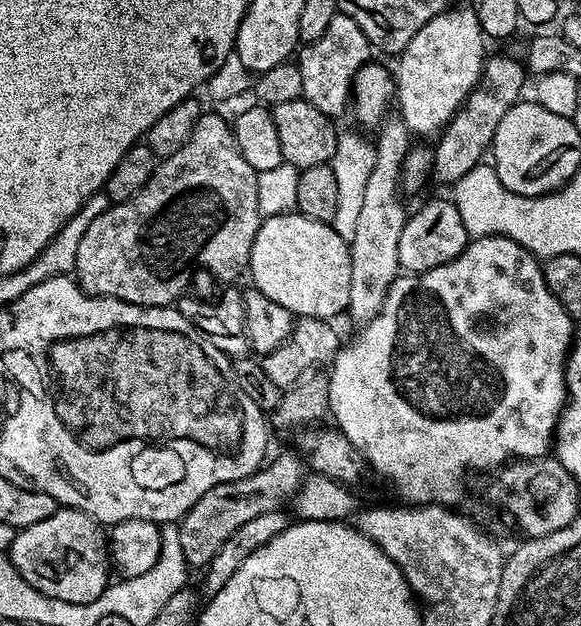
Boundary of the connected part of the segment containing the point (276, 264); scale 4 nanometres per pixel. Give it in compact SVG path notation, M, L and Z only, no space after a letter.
M297 213L273 215L263 218L258 225L258 232L252 245L248 275L251 275L253 286L258 288L264 297L284 305L296 317L304 319L337 320L337 315L347 310L349 305L349 286L352 280L352 261L350 260L350 243L328 223L312 221Z

